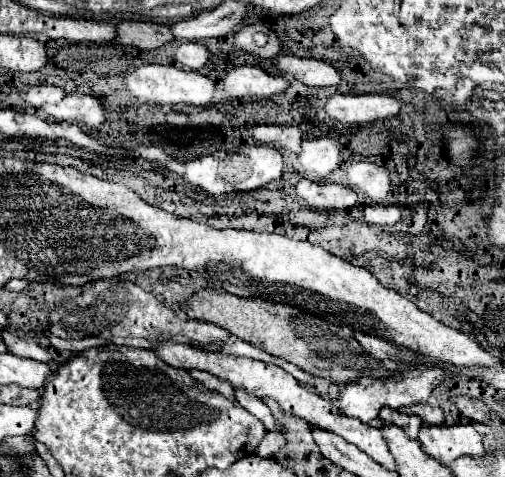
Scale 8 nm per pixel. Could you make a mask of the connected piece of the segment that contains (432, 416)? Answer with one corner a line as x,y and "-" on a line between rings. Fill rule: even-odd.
416,402
414,406
406,406
406,408
402,408
402,412
406,412
406,414
416,414
416,416
420,416
426,424
442,424
442,422
444,422
444,412
442,412
442,408
430,406
430,404
426,404
426,402

